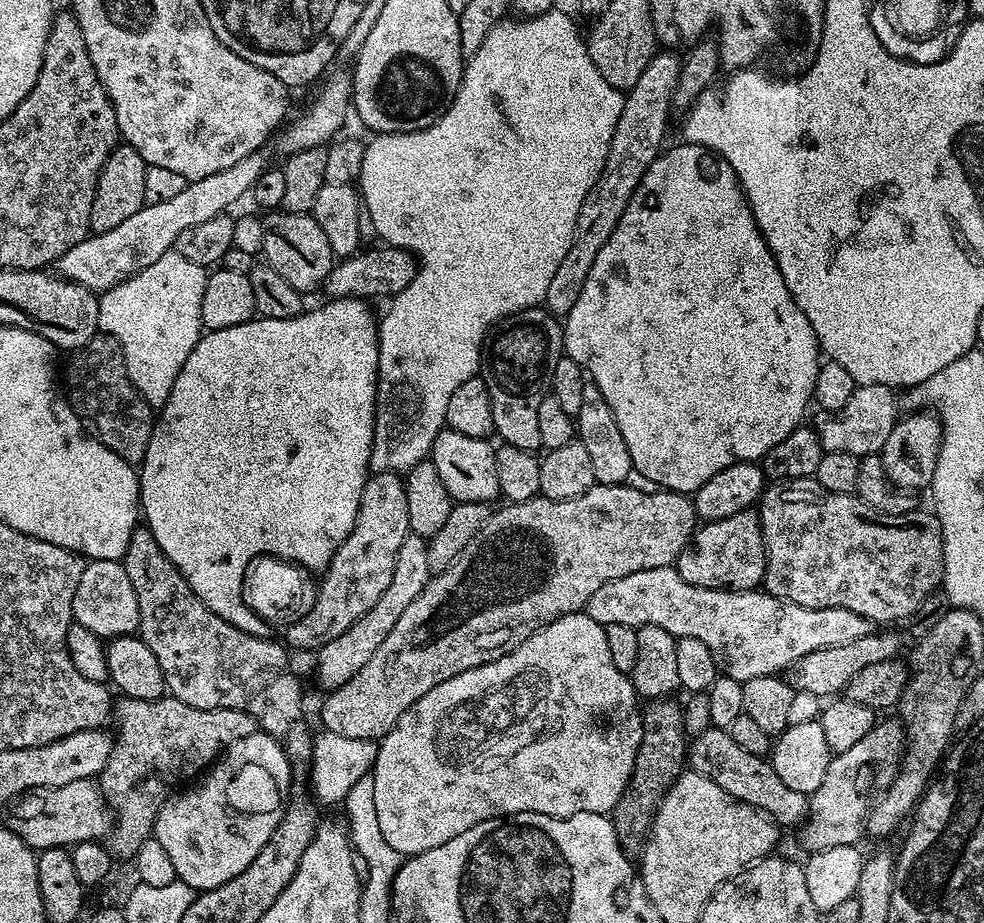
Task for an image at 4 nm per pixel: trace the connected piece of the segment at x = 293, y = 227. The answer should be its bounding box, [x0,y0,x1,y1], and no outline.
[263,210,334,294]

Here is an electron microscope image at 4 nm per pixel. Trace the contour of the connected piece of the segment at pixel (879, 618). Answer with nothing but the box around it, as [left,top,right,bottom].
[758,478,944,626]

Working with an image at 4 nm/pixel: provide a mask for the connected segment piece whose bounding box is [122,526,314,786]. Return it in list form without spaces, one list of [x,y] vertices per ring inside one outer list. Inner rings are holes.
[[[137,526],[132,531],[122,563],[126,574],[130,574],[134,594],[138,594],[138,635],[158,658],[165,689],[178,702],[198,710],[242,710],[254,716],[259,731],[268,733],[284,747],[292,764],[293,785],[307,785],[314,736],[304,725],[304,692],[288,669],[289,649],[276,640],[246,634],[246,630],[238,630],[238,626],[218,618],[190,590],[174,562],[162,554],[162,546],[154,542],[154,534],[147,526]]]

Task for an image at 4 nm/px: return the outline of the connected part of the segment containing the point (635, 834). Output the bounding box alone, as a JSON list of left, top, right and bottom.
[610,698,686,861]

